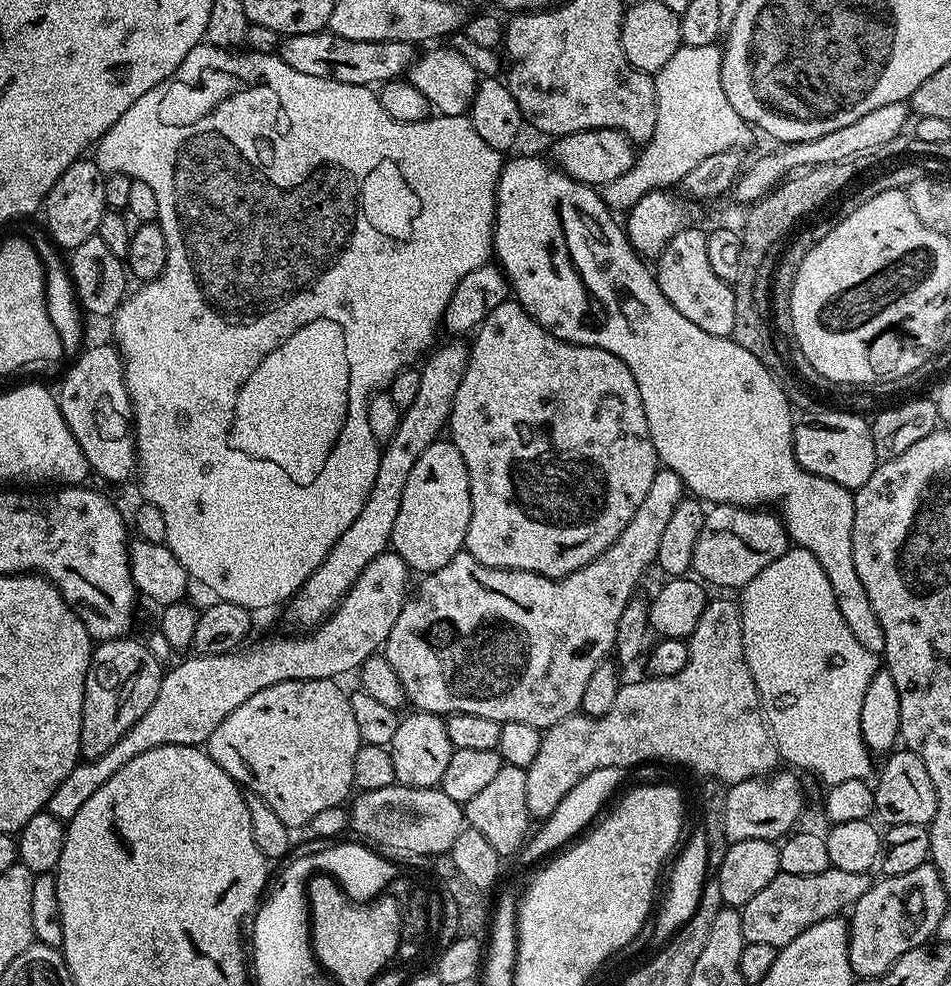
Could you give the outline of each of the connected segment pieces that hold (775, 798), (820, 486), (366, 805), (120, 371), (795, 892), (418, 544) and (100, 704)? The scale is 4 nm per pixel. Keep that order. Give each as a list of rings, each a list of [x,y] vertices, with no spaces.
[[[773,771],[767,778],[743,780],[723,793],[724,837],[729,842],[746,842],[746,838],[780,842],[799,825],[796,823],[804,812],[804,788],[795,771],[780,771]]]
[[[516,156],[509,159],[500,172],[500,180],[496,183],[496,221],[492,231],[492,250],[494,260],[508,277],[511,295],[521,306],[537,320],[550,334],[560,340],[568,340],[571,344],[585,344],[591,348],[601,348],[626,362],[630,374],[634,374],[634,382],[638,382],[638,394],[642,394],[642,406],[646,410],[646,426],[650,426],[650,439],[656,451],[657,461],[663,467],[674,470],[678,478],[682,478],[685,489],[693,497],[714,504],[736,504],[739,508],[760,508],[761,506],[778,507],[779,515],[788,531],[788,539],[797,548],[810,550],[814,558],[826,570],[826,578],[830,578],[830,590],[834,590],[834,598],[838,602],[838,610],[842,610],[842,618],[846,618],[846,626],[850,626],[850,634],[858,638],[859,644],[866,650],[877,654],[883,653],[886,646],[886,634],[882,634],[882,622],[878,622],[878,614],[874,614],[874,606],[870,606],[870,598],[866,598],[866,586],[862,586],[862,578],[858,578],[858,570],[854,570],[854,550],[852,549],[852,531],[854,530],[855,495],[849,489],[838,486],[838,482],[830,482],[818,474],[810,474],[798,461],[792,449],[792,430],[794,427],[793,405],[783,384],[773,376],[750,350],[742,350],[735,338],[706,334],[694,322],[689,322],[684,315],[678,314],[674,306],[662,294],[653,269],[648,268],[643,259],[632,249],[628,241],[627,231],[615,220],[617,218],[608,208],[601,193],[593,185],[572,180],[567,174],[559,171],[555,163],[543,160],[540,156]]]
[[[398,783],[382,786],[382,790],[370,790],[353,795],[348,808],[348,823],[351,831],[354,830],[360,835],[357,837],[381,849],[393,848],[396,852],[413,852],[416,856],[429,856],[429,858],[451,853],[454,838],[458,838],[460,831],[466,827],[464,809],[461,804],[454,802],[454,798],[446,798],[446,794],[440,791],[439,787],[411,788]]]
[[[111,343],[100,344],[97,348],[85,347],[71,361],[72,369],[64,376],[58,388],[58,399],[62,418],[66,418],[66,426],[74,434],[82,454],[86,454],[89,469],[96,472],[104,480],[133,479],[136,466],[136,434],[132,422],[132,400],[128,397],[128,387],[124,381],[124,362],[120,353]]]
[[[833,867],[822,874],[786,874],[781,871],[774,882],[767,884],[759,894],[754,894],[754,898],[750,898],[750,902],[739,909],[745,941],[750,944],[762,942],[778,950],[785,948],[794,942],[794,938],[798,938],[798,934],[802,934],[802,930],[814,926],[814,922],[839,916],[851,909],[858,898],[866,894],[869,883],[865,873],[847,872]]]
[[[441,438],[426,446],[422,458],[414,462],[410,478],[406,478],[391,547],[413,573],[437,572],[464,548],[466,526],[470,526],[470,482],[466,462],[462,462],[462,454],[458,454],[451,439]]]
[[[132,639],[101,640],[93,647],[80,723],[80,755],[85,760],[106,754],[150,710],[150,702],[158,695],[165,669],[160,668],[159,658],[146,645]]]

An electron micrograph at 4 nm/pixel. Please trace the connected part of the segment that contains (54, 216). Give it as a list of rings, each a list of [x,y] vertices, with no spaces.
[[[81,158],[75,160],[48,191],[48,197],[42,205],[42,216],[48,219],[44,219],[46,227],[58,249],[77,248],[86,242],[86,238],[97,235],[99,223],[108,208],[104,177],[105,173],[96,165],[95,159]]]

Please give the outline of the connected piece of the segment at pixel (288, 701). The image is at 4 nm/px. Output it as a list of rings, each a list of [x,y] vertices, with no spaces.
[[[291,680],[290,682],[278,682],[274,686],[266,686],[266,690],[258,690],[254,698],[246,698],[246,702],[238,706],[238,710],[226,714],[226,718],[218,722],[218,730],[214,730],[214,734],[210,734],[206,742],[206,751],[210,759],[218,762],[218,766],[222,766],[222,770],[226,770],[226,774],[230,774],[230,778],[236,781],[241,789],[249,793],[252,791],[251,795],[255,799],[266,802],[266,806],[270,806],[270,810],[274,810],[274,814],[278,814],[278,818],[286,822],[289,830],[297,830],[296,828],[302,827],[303,824],[304,827],[311,825],[314,814],[319,814],[321,810],[341,807],[353,791],[354,754],[358,754],[362,741],[358,734],[358,726],[354,722],[354,710],[349,693],[347,691],[344,693],[338,685],[336,680]]]

